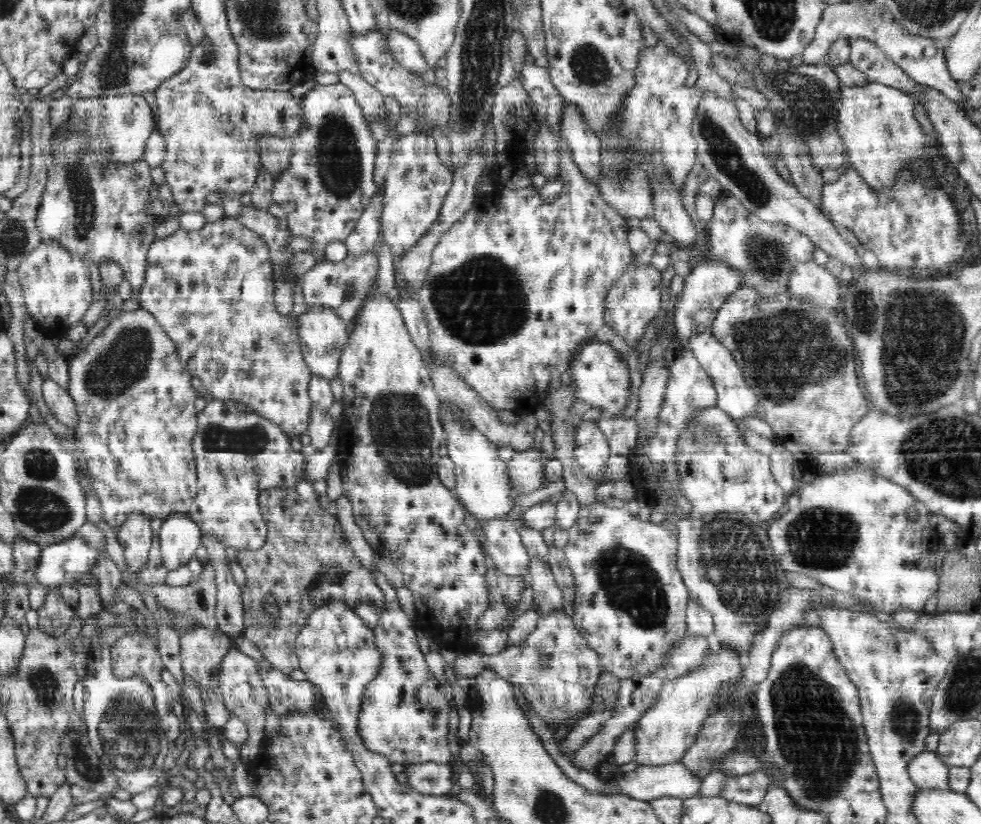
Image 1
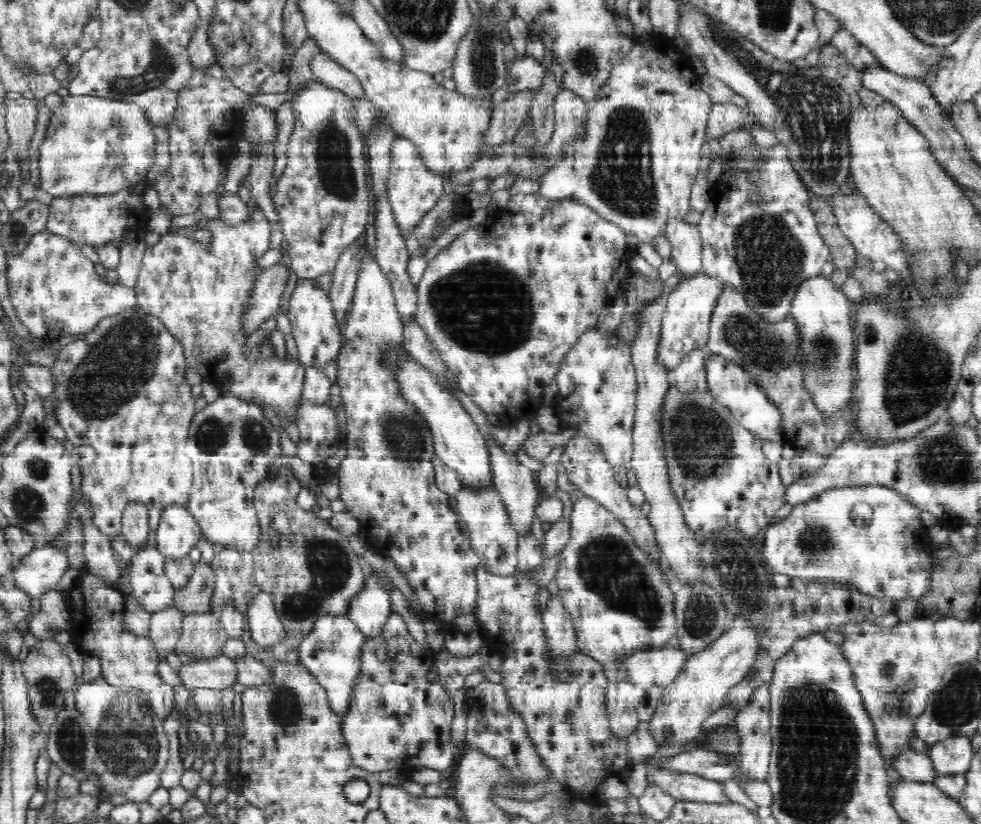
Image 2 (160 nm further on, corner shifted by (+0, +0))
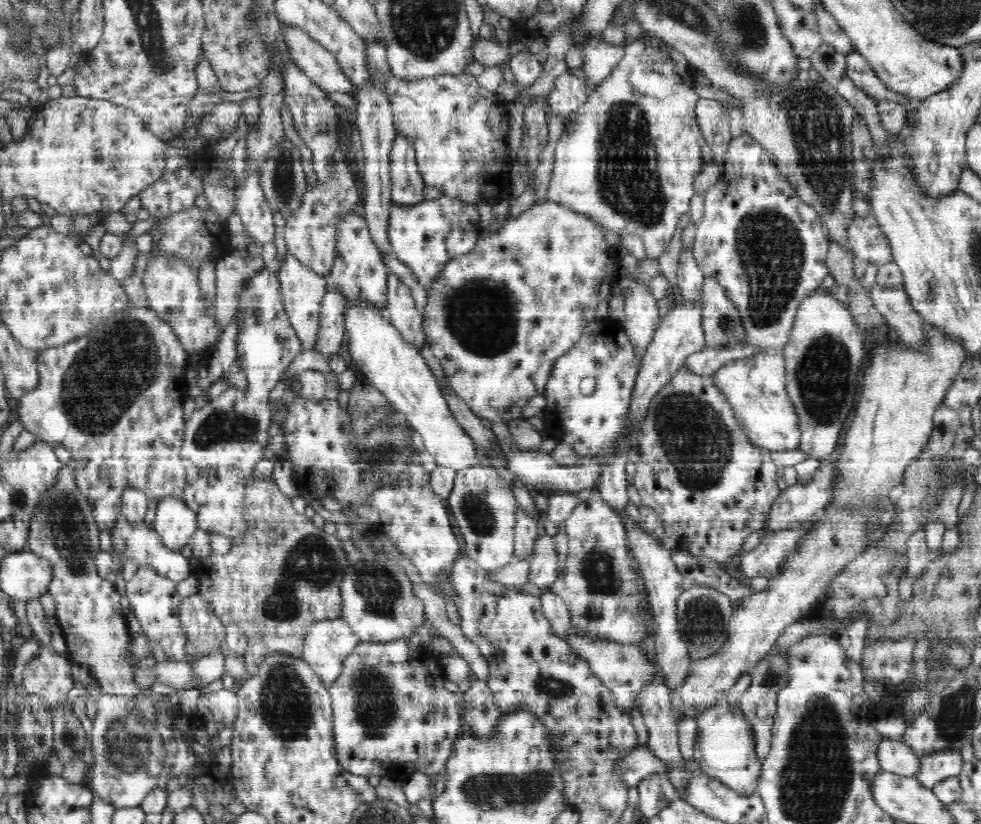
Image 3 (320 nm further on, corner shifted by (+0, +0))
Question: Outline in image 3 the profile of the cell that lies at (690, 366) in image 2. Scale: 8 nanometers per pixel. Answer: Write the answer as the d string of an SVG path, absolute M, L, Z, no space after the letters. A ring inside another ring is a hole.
M748 133L731 139L715 185L704 193L702 222L695 225L693 258L705 278L715 278L738 309L744 331L743 341L732 348L710 348L695 352L684 366L693 374L712 376L721 367L736 360L748 359L767 351L782 351L792 332L802 300L820 289L829 270L825 260L829 239L821 216L795 194L795 187L784 178L763 146Z

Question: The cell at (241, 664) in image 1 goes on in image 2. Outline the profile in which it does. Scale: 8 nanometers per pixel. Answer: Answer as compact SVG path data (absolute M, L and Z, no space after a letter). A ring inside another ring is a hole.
M220 654L210 659L202 659L188 664L182 663L178 669L178 676L186 689L220 690L232 687L237 682L235 659Z

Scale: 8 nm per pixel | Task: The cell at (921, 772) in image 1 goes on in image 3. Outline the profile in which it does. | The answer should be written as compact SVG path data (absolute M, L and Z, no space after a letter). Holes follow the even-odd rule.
M884 738L877 748L877 758L882 771L898 775L915 776L920 768L920 758L903 741Z

